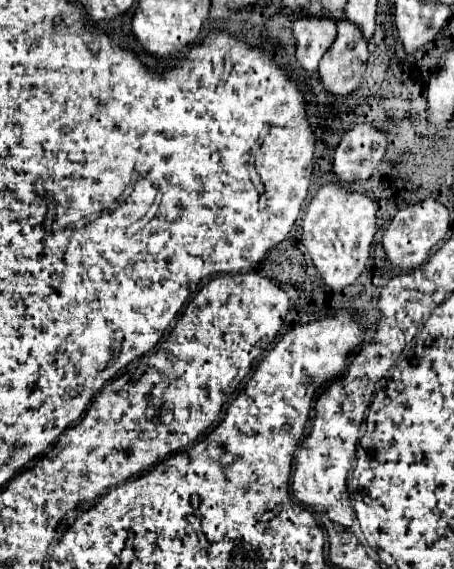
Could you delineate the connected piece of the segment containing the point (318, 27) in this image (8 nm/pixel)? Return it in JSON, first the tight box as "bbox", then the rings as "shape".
{"bbox":[292,17,336,73],"shape":[[[304,17],[294,21],[292,25],[294,39],[296,39],[296,61],[308,73],[318,73],[318,65],[322,55],[330,49],[336,35],[336,23],[328,17]]]}

